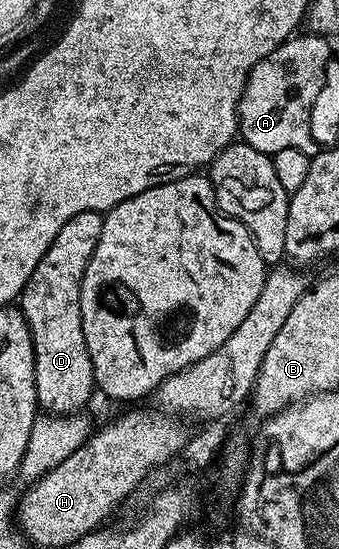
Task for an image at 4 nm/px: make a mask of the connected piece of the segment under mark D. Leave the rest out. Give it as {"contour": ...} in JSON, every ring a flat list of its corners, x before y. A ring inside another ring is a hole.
{"contour":[[77,212,73,220,53,236,53,244,41,256,37,268,33,268,33,276,25,284,22,294,17,299,18,309,29,324,29,332,33,340,33,356,35,357,35,387,40,407,51,416,71,416,96,393,93,366,89,360,89,350,85,348,85,332,81,328,81,280,85,276,85,268,93,256,93,248,97,248,97,240,101,240,103,214,93,212]]}

